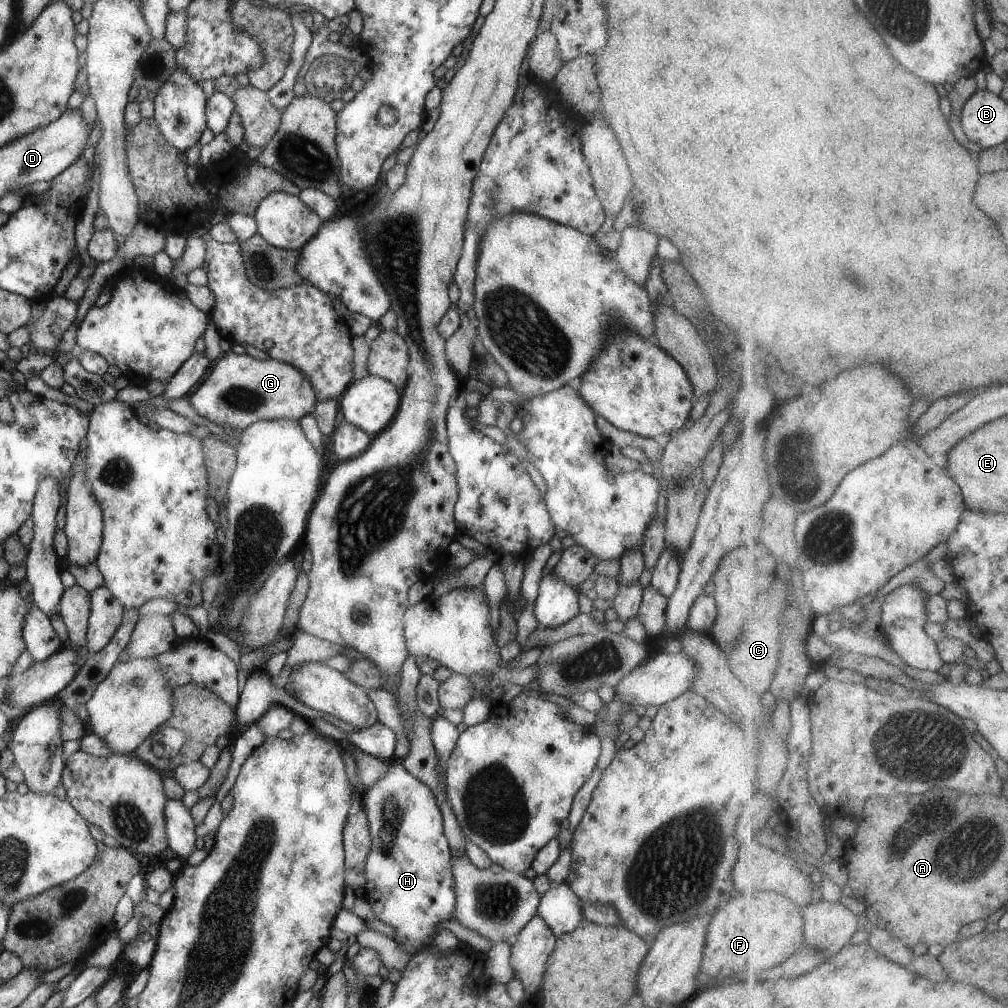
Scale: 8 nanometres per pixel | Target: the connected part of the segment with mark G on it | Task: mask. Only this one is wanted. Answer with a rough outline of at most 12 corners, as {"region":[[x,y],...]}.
{"region":[[234,349],[187,399],[212,427],[298,421],[313,386]]}

